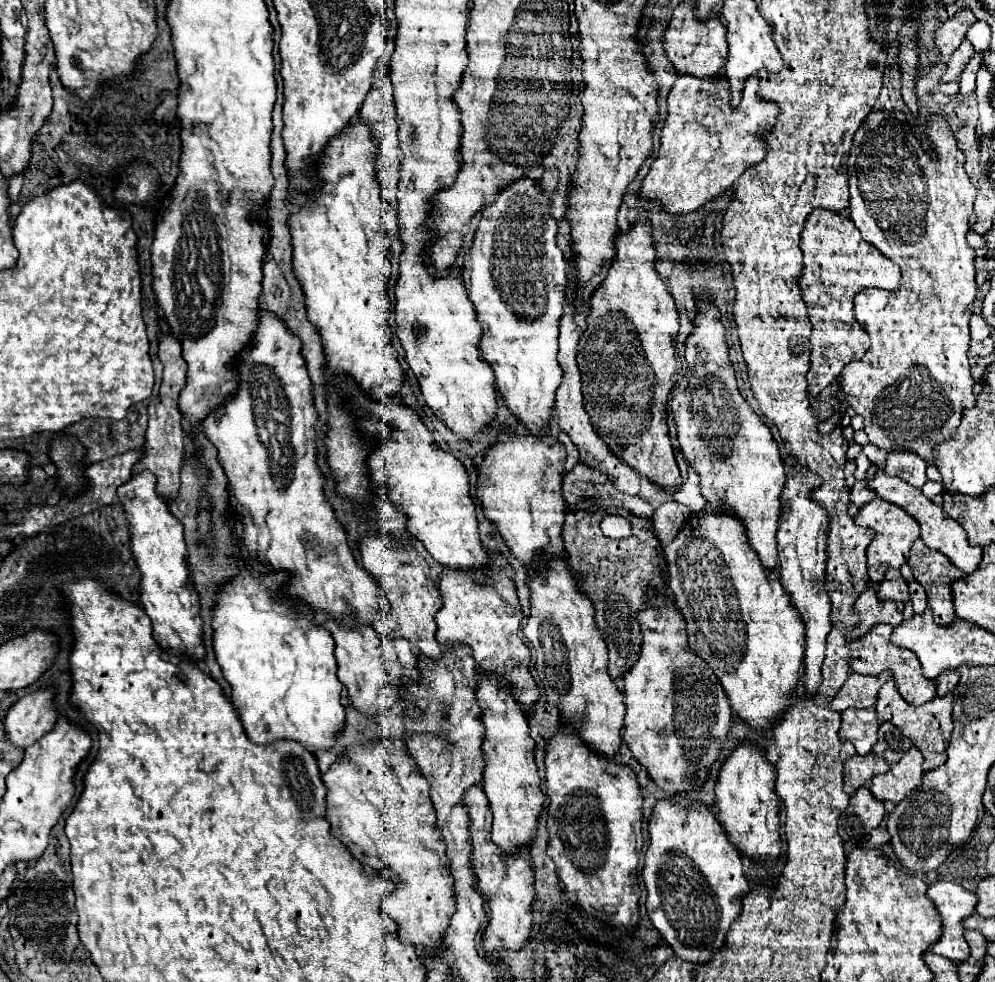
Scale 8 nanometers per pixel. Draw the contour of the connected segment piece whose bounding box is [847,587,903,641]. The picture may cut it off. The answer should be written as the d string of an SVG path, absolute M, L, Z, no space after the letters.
M871 587L859 595L854 607L859 613L860 622L857 629L847 637L847 641L863 637L871 627L879 623L900 625L903 622L903 615L897 611L895 603L893 601L880 601Z

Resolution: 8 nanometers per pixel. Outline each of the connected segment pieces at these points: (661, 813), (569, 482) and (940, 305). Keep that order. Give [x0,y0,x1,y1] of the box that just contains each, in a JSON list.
[[641,799,751,961],[563,463,653,517],[839,109,977,461]]

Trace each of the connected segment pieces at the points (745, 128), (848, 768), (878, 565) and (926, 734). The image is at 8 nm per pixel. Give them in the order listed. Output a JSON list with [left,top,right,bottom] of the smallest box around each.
[[639,75,779,213],[845,753,889,795],[855,497,919,581],[877,679,953,771]]

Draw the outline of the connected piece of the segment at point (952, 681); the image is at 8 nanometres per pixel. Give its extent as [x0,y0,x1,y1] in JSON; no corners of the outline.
[937,671,959,695]

